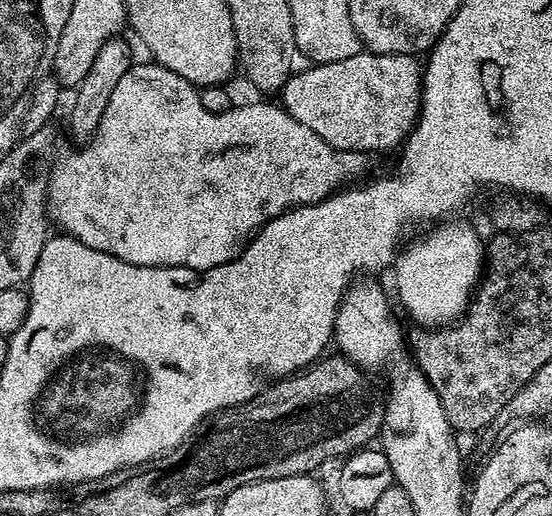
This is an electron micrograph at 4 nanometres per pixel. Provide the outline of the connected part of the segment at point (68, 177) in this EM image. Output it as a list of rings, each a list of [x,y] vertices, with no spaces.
[[[146,60],[143,66],[134,64],[130,70],[126,71],[124,76],[116,83],[116,88],[113,88],[110,102],[104,108],[103,118],[100,120],[98,131],[90,139],[89,143],[81,147],[82,150],[66,167],[59,169],[57,173],[51,177],[48,187],[48,218],[51,223],[58,225],[57,229],[61,233],[69,234],[70,237],[80,240],[80,244],[88,244],[88,248],[96,248],[96,252],[108,252],[108,256],[116,256],[116,260],[124,260],[128,264],[136,264],[137,266],[183,266],[184,268],[192,268],[193,270],[211,270],[217,266],[222,266],[226,262],[232,262],[234,259],[241,256],[242,251],[250,245],[255,234],[270,221],[271,218],[278,218],[281,214],[287,214],[288,211],[296,206],[309,206],[311,202],[319,202],[324,200],[328,195],[333,194],[345,187],[347,184],[357,183],[359,180],[367,177],[366,169],[370,166],[371,155],[369,153],[361,154],[355,150],[333,150],[324,140],[320,140],[320,136],[316,136],[316,132],[312,132],[312,128],[304,128],[304,124],[300,124],[300,120],[296,120],[289,112],[282,109],[281,105],[272,103],[270,100],[262,100],[266,102],[254,102],[251,106],[231,105],[228,112],[208,112],[208,108],[204,108],[204,104],[200,104],[200,96],[198,90],[188,80],[184,80],[180,76],[176,76],[176,72],[172,72],[168,68],[155,64],[153,61]]]

